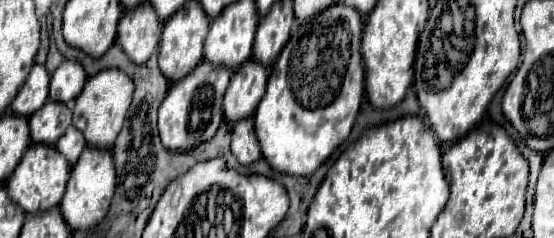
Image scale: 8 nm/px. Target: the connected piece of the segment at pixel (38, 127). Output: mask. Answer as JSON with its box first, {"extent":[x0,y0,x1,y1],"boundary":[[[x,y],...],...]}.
{"extent":[28,101,72,145],"boundary":[[[46,101],[34,115],[28,117],[28,123],[34,143],[54,145],[58,135],[62,135],[62,131],[66,131],[66,127],[72,123],[72,113],[64,103]]]}

